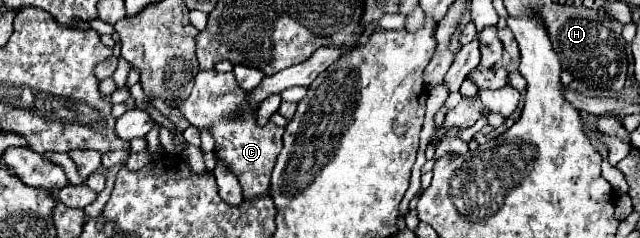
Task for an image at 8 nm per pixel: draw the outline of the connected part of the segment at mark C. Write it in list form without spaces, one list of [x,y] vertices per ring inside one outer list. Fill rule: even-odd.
[[[208,70],[196,76],[196,84],[186,100],[172,102],[170,106],[180,108],[180,112],[192,126],[212,130],[212,136],[216,140],[216,148],[214,148],[216,156],[224,160],[230,166],[230,170],[238,176],[244,198],[252,200],[270,190],[270,174],[282,150],[284,128],[278,128],[274,122],[268,122],[266,126],[258,126],[256,112],[248,106],[246,96],[248,94],[236,84],[232,72],[220,74],[216,70]],[[236,108],[244,108],[244,112],[240,116],[234,116]]]

